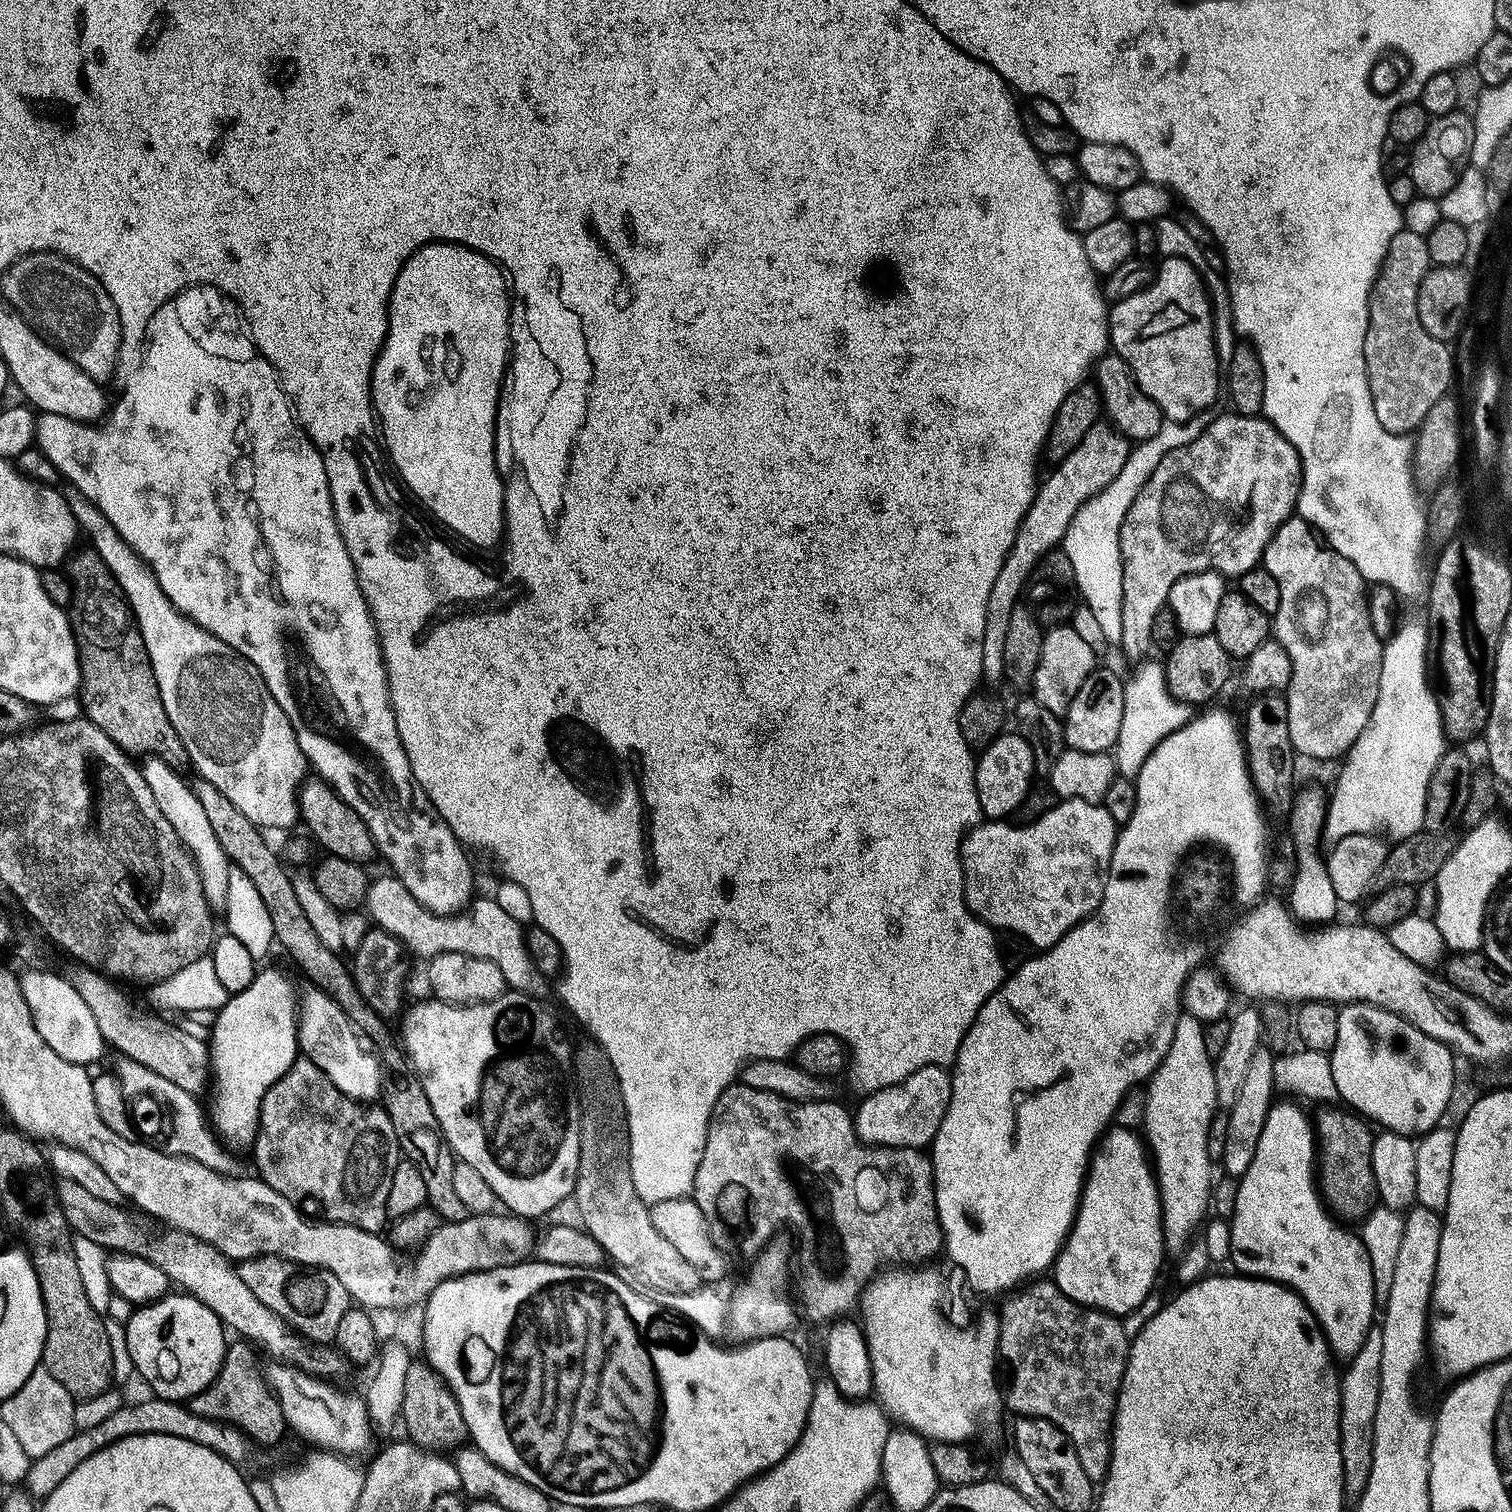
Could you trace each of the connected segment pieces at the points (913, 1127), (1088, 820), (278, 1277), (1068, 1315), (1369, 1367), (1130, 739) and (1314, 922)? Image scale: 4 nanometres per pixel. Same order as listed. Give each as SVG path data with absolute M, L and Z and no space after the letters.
M939 1064L922 1066L912 1072L900 1084L869 1092L857 1108L854 1108L856 1134L869 1146L881 1148L927 1149L942 1126L942 1118L950 1106L952 1074Z
M1061 799L1059 803L1060 805L1057 808L1050 809L1045 816L1038 817L1033 824L1024 824L1021 828L1015 828L1014 825L1008 824L1012 822L981 822L960 843L960 861L962 862L962 870L964 871L964 897L966 898L968 909L982 923L987 924L989 928L993 930L1005 928L1008 931L1005 933L1015 934L1017 937L1023 938L1033 949L1036 947L1036 950L1051 948L1071 928L1087 920L1096 911L1096 907L1102 902L1104 881L1107 880L1108 868L1112 865L1112 851L1116 845L1116 837L1118 835L1118 825L1114 822L1114 818L1110 818L1110 814L1104 809L1103 803L1091 804L1085 800L1066 799Z
M261 1255L239 1261L238 1271L242 1282L250 1286L254 1298L262 1302L291 1331L313 1344L331 1345L338 1329L338 1322L350 1309L350 1297L346 1287L328 1269L305 1267L298 1261L284 1257Z
M1052 1278L1033 1279L1027 1286L1013 1291L1005 1300L1008 1301L1001 1308L998 1308L998 1315L1000 1317L999 1355L1002 1357L1003 1363L1005 1360L1012 1367L1012 1381L1009 1384L1007 1381L1006 1384L1007 1407L1009 1409L1013 1408L1016 1411L1015 1415L1017 1417L1037 1416L1038 1418L1046 1418L1050 1422L1054 1422L1054 1426L1058 1426L1068 1435L1070 1442L1074 1446L1074 1450L1078 1450L1078 1462L1082 1462L1082 1470L1086 1470L1086 1478L1090 1478L1094 1482L1103 1481L1104 1477L1108 1474L1108 1467L1110 1466L1112 1420L1116 1416L1116 1399L1120 1393L1122 1378L1126 1370L1126 1362L1128 1361L1129 1336L1122 1331L1120 1320L1113 1316L1112 1313L1099 1312L1097 1308L1085 1308L1084 1305L1074 1302L1070 1298L1066 1298L1066 1294L1062 1294L1062 1290L1056 1285L1055 1279Z
M1374 1324L1366 1334L1362 1349L1347 1363L1346 1372L1341 1375L1339 1445L1342 1446L1344 1468L1344 1491L1352 1498L1359 1497L1369 1476L1370 1458L1373 1457L1374 1415L1378 1408L1381 1385L1382 1332Z
M1163 678L1156 680L1128 680L1124 686L1124 709L1122 730L1118 730L1118 742L1114 749L1116 771L1121 776L1135 778L1142 770L1146 758L1174 730L1188 723L1194 715L1193 709L1174 699Z
M1304 788L1295 793L1290 819L1292 819L1292 844L1296 847L1296 873L1292 876L1292 893L1286 903L1297 921L1308 926L1324 926L1335 921L1338 901L1334 894L1334 882L1330 882L1328 866L1323 855L1316 851L1324 836L1324 820L1328 816L1329 797L1320 788Z

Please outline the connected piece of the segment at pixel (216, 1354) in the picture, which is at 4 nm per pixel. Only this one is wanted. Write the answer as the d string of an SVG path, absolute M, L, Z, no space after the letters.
M167 1294L137 1307L123 1325L124 1344L136 1372L161 1400L186 1402L210 1386L220 1373L226 1351L225 1325L196 1296Z

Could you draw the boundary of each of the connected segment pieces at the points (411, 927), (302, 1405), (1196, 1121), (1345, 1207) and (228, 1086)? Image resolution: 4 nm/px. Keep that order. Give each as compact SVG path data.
M387 875L377 880L375 877L369 883L366 912L373 925L399 938L409 953L431 958L443 952L461 952L474 958L486 958L502 970L509 989L529 994L541 991L542 977L528 952L525 929L498 906L495 898L476 898L455 915L440 915L420 905L395 875Z
M280 1360L265 1367L265 1376L282 1406L285 1425L315 1447L344 1458L364 1453L372 1444L374 1425L361 1395L338 1390L331 1381L313 1376L297 1365Z
M1187 1014L1181 1015L1174 1030L1174 1040L1166 1058L1157 1066L1152 1079L1147 1081L1148 1097L1144 1100L1143 1139L1154 1165L1156 1184L1160 1188L1160 1213L1164 1223L1164 1247L1169 1253L1180 1254L1187 1249L1192 1236L1205 1223L1208 1210L1208 1191L1212 1188L1212 1164L1208 1161L1208 1131L1212 1115L1218 1112L1214 1090L1214 1061L1206 1054L1204 1024Z
M1321 1107L1321 1112L1314 1116L1314 1135L1318 1141L1318 1191L1333 1217L1344 1222L1360 1222L1372 1211L1377 1195L1372 1169L1374 1132L1359 1115L1338 1107Z
M268 968L257 971L253 981L250 982L244 990L238 993L229 995L228 1001L215 1013L216 1021L212 1024L212 1038L210 1037L210 1053L211 1063L214 1065L214 1072L220 1075L220 1093L212 1100L212 1110L210 1106L210 1123L213 1129L218 1133L219 1139L225 1145L233 1146L237 1144L238 1147L247 1149L249 1145L256 1139L256 1131L260 1125L260 1099L266 1094L266 1090L274 1082L278 1082L278 1078L282 1078L282 1074L286 1074L286 1070L290 1070L290 1066L298 1058L298 1045L296 1042L296 1022L298 1019L298 1004L294 999L294 992L288 989L288 984L284 981L284 976L276 968Z

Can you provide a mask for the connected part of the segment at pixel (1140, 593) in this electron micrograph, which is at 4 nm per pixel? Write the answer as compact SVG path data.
M1228 410L1225 416L1224 413L1216 415L1214 422L1210 422L1210 426L1206 426L1206 430L1202 430L1202 434L1198 434L1198 438L1194 438L1194 442L1186 442L1186 446L1178 446L1174 450L1170 450L1166 454L1166 458L1162 458L1162 462L1158 462L1154 474L1150 474L1146 486L1142 486L1138 498L1134 498L1134 502L1120 527L1120 549L1122 550L1122 634L1120 635L1119 643L1121 645L1124 644L1125 650L1132 656L1143 654L1144 647L1149 647L1150 644L1154 618L1158 613L1165 611L1168 595L1170 594L1170 586L1174 586L1174 582L1178 582L1183 576L1189 576L1195 572L1215 570L1225 578L1231 578L1231 576L1232 578L1239 578L1242 574L1246 574L1252 568L1257 567L1263 561L1266 546L1270 542L1270 538L1274 538L1278 526L1282 526L1282 522L1286 522L1288 517L1296 512L1296 500L1299 497L1300 455L1296 453L1295 446L1269 420L1265 420L1263 415L1242 416L1235 410Z

